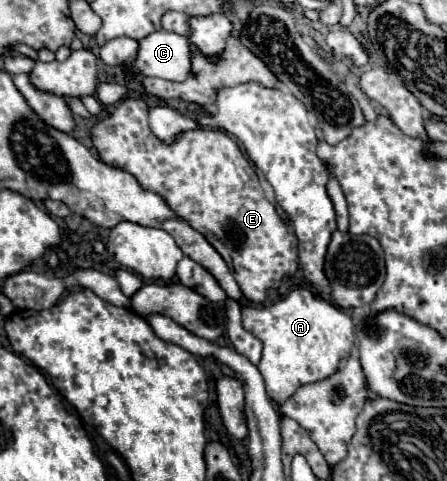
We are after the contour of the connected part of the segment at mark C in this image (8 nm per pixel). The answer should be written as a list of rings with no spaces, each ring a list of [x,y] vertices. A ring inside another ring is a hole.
[[[153,32],[139,42],[133,72],[183,82],[191,72],[191,42],[175,32]]]

